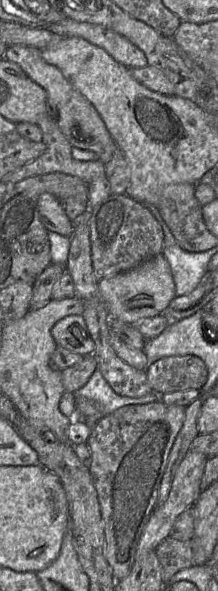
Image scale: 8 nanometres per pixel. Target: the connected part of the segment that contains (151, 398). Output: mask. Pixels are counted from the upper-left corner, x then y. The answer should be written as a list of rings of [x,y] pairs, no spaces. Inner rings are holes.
[[[98,368],[95,369],[88,382],[74,394],[75,398],[84,397],[96,402],[101,407],[102,415],[110,414],[127,405],[140,405],[161,400],[161,395],[163,395],[153,392],[139,398],[121,396],[111,388]]]

